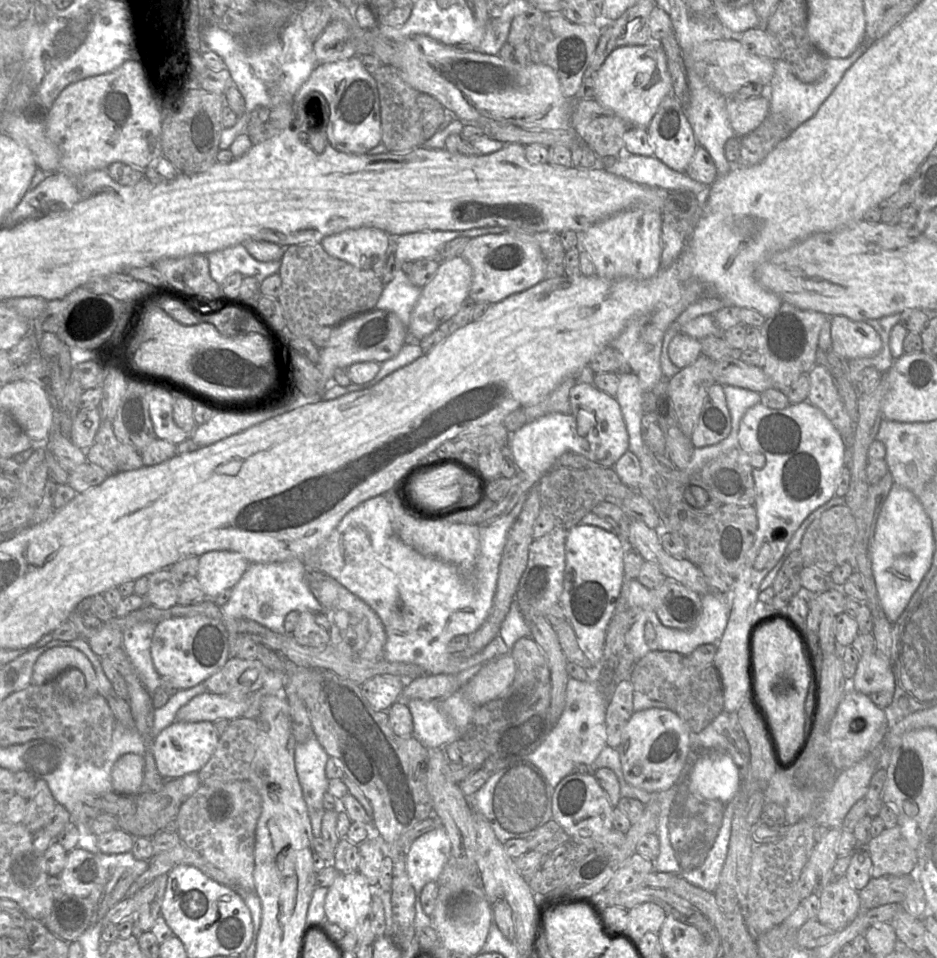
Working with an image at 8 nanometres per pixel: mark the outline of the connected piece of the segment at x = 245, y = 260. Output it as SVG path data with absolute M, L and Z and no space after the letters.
M236 244L207 255L212 279L221 286L232 273L255 277L260 283L269 275L278 273L280 260L260 262L245 249L243 244Z

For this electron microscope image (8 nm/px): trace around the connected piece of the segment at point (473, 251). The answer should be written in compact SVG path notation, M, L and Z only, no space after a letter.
M509 233L485 234L469 240L462 253L472 269L470 297L477 301L500 302L525 291L546 278L547 263L534 236Z

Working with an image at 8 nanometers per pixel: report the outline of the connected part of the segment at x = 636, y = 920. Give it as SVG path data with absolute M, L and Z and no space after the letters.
M645 902L628 910L627 932L635 939L646 933L657 933L665 921L667 912L655 902Z

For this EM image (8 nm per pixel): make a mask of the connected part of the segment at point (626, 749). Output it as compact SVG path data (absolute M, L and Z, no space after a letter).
M649 708L634 712L617 747L625 780L634 787L650 792L668 790L687 762L690 744L691 735L686 723L671 709Z

